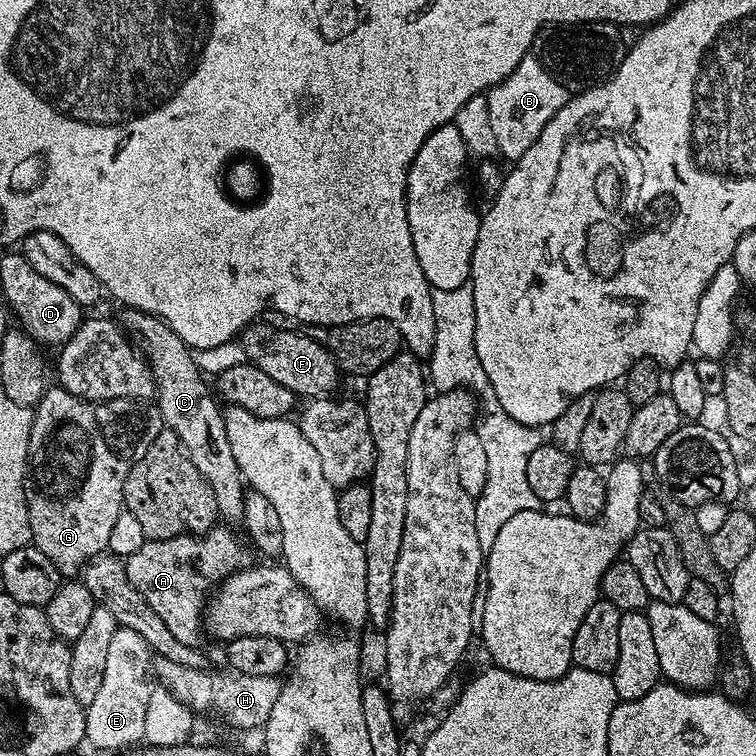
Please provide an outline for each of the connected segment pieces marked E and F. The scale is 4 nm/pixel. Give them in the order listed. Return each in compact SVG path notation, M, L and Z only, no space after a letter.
M119 626L114 630L114 639L108 647L106 670L102 673L102 686L84 713L89 745L92 743L96 748L128 748L131 744L139 745L144 740L146 702L150 702L153 689L153 685L148 684L153 660L154 653L142 634Z
M253 322L244 327L239 337L242 350L246 350L246 361L258 366L265 374L270 374L274 382L286 386L297 398L320 398L332 394L336 383L342 379L340 365L335 358L314 338L295 327L290 330L278 330L278 326L270 326L263 322Z

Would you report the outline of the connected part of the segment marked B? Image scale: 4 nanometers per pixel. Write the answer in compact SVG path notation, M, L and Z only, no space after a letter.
M525 58L505 80L492 85L486 95L490 106L490 126L494 129L494 139L498 141L498 153L501 157L505 156L508 162L522 158L522 154L534 146L546 122L550 122L550 118L554 118L554 114L558 114L558 110L562 110L562 106L570 99L570 93L547 70L541 68L539 60L535 58Z

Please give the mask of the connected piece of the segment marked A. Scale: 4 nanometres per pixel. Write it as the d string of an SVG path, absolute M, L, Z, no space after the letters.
M213 526L206 532L171 536L165 540L145 539L142 550L134 550L134 554L124 560L130 586L150 602L154 614L166 622L174 638L186 642L186 646L191 648L200 648L206 640L202 621L206 601L214 586L253 563L253 549L245 543L241 533L228 526L220 527Z

